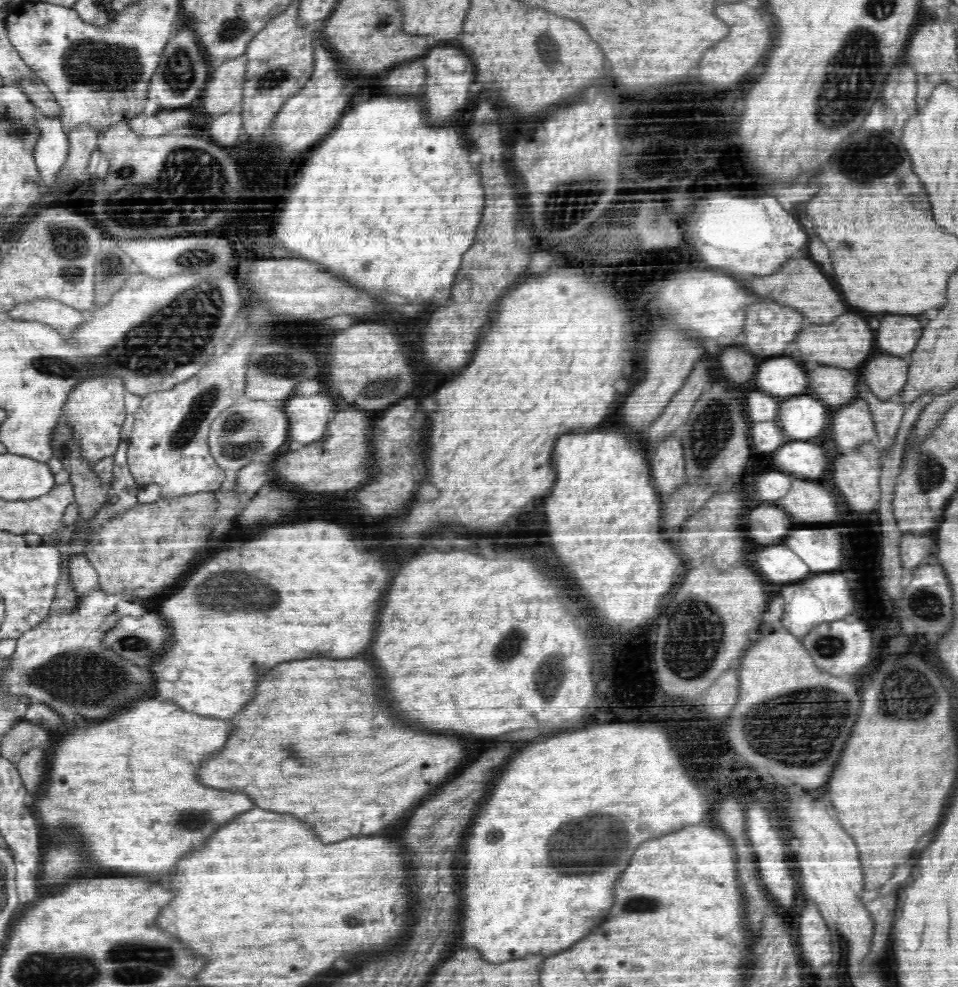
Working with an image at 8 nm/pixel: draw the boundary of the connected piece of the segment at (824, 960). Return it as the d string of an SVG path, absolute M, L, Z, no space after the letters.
M808 900L806 908L800 914L800 948L802 948L802 958L806 964L812 968L824 966L831 962L833 952L831 949L831 934L829 933L827 922L820 914L814 901Z

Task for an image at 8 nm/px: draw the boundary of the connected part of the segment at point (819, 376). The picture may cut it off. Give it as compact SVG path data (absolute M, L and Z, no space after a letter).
M820 366L808 378L810 392L831 409L844 407L856 399L858 370Z

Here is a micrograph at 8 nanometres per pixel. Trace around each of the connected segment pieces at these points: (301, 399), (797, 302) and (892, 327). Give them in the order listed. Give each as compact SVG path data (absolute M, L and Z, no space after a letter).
M294 394L286 400L285 412L288 415L288 436L284 451L300 450L303 446L321 440L330 424L332 412L338 412L340 405L334 394Z
M810 260L788 262L788 266L784 264L784 270L767 276L755 276L754 280L748 280L748 285L752 287L758 297L770 297L775 303L795 307L798 311L808 314L806 317L816 324L828 324L836 316L848 312L848 306L844 304L840 292L834 290L830 280Z
M886 316L876 330L876 344L888 354L904 356L914 350L922 336L922 324L916 316Z

